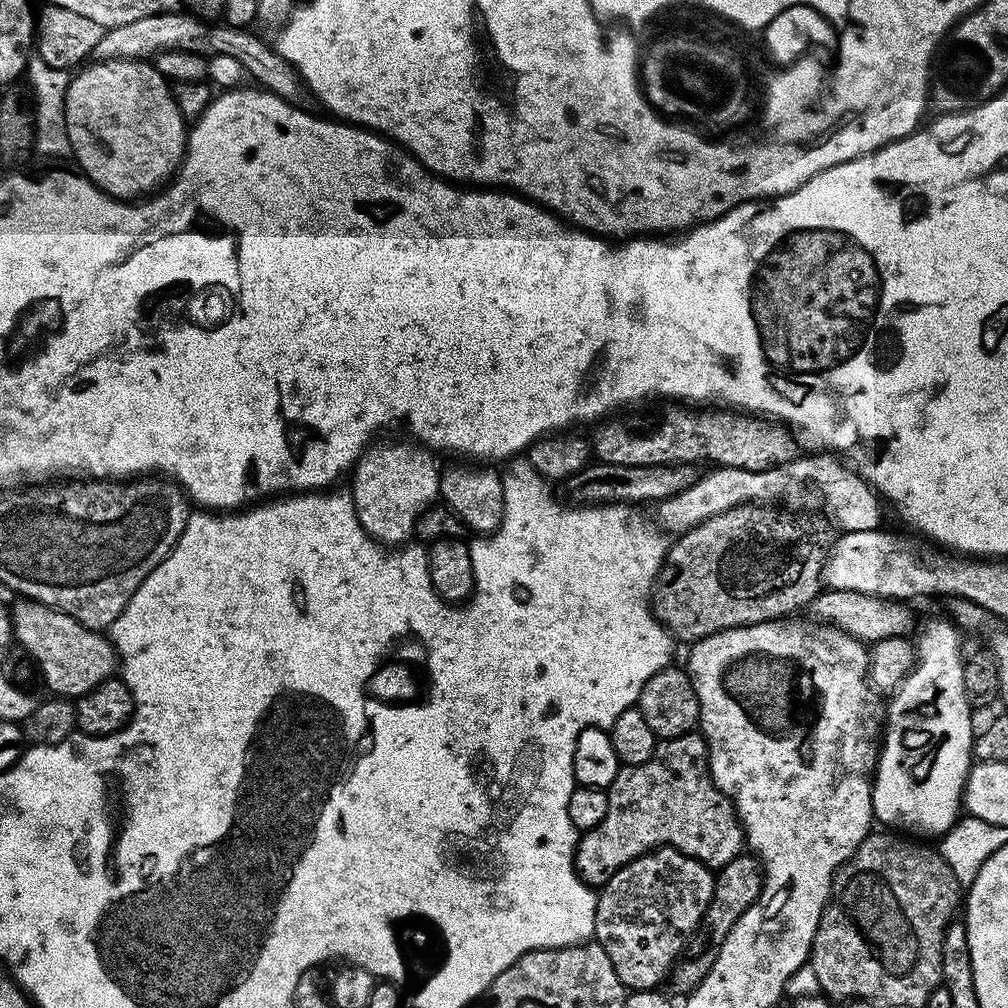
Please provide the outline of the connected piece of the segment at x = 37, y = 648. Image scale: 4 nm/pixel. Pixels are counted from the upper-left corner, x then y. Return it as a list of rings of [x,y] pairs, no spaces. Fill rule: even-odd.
[[[17,599],[11,605],[12,634],[15,643],[35,661],[39,675],[44,675],[44,684],[49,693],[60,698],[85,696],[103,680],[113,679],[118,668],[116,648],[103,631],[82,626],[70,614],[59,612],[36,600]]]

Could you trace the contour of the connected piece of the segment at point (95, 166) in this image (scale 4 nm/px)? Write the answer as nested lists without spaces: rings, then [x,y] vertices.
[[[147,59],[96,60],[81,67],[66,90],[65,118],[79,171],[117,200],[132,202],[163,189],[184,158],[184,115],[174,102],[169,81]]]

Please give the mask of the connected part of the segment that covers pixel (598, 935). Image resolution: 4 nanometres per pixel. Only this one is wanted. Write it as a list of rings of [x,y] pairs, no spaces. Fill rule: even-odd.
[[[669,847],[634,858],[634,862],[622,866],[602,885],[596,898],[594,940],[602,946],[602,950],[606,950],[610,962],[614,962],[614,974],[618,974],[625,989],[647,992],[659,989],[663,980],[665,983],[673,965],[681,959],[696,935],[696,927],[710,906],[713,894],[714,876],[710,869],[678,849]]]

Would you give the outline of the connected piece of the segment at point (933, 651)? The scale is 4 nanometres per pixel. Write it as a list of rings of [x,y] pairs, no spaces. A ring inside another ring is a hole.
[[[949,619],[930,621],[914,640],[914,666],[896,685],[891,693],[892,701],[886,704],[882,747],[872,785],[872,815],[879,823],[881,820],[889,824],[884,825],[889,829],[899,830],[903,824],[912,824],[925,828],[929,834],[943,834],[952,829],[961,815],[964,784],[974,763],[974,708],[964,690],[965,657],[960,656],[960,637],[961,633]]]

